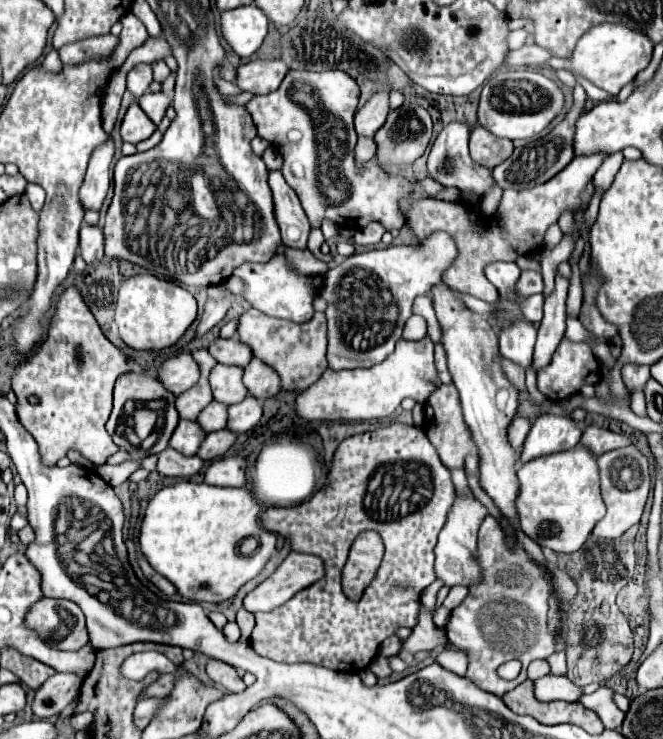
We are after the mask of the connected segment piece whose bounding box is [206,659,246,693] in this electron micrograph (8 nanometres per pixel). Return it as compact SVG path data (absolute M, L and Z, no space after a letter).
M212 659L212 661L208 661L208 665L206 665L206 673L208 673L208 677L210 677L214 683L222 685L228 693L242 693L242 691L246 689L246 685L244 685L244 681L238 677L236 669L234 669L232 665L228 665L228 663L222 663L222 661Z

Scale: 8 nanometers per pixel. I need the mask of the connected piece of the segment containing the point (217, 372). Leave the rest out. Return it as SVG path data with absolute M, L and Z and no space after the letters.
M218 363L210 373L210 387L214 399L226 405L242 401L248 395L248 389L242 383L242 373L244 373L242 367Z

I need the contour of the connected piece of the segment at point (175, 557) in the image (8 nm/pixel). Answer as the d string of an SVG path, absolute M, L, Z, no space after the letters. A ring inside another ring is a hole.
M180 481L176 485L160 489L148 503L140 527L140 549L148 557L150 565L176 585L182 597L196 603L202 601L220 603L232 599L244 583L254 579L276 551L278 535L268 529L262 529L260 513L262 505L254 499L254 495L246 487L214 487L206 483ZM246 537L258 539L258 549L252 555L242 555L238 549L242 539Z

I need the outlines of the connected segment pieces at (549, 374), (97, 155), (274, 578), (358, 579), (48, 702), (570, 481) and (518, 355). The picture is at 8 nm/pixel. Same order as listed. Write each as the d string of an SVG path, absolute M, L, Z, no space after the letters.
M562 339L552 363L538 375L538 389L550 401L558 401L562 397L576 395L586 379L592 379L598 373L600 363L588 343L570 343Z
M108 139L108 145L102 145L94 151L90 165L88 165L88 173L86 179L78 191L80 203L84 207L84 211L100 211L102 201L108 193L110 187L110 177L108 177L108 169L110 169L110 161L114 155L114 143Z
M292 551L266 581L244 597L244 609L250 613L272 611L322 577L324 561L320 557Z
M362 531L352 549L348 563L342 571L342 588L346 596L359 601L367 585L372 583L382 561L382 539L376 531Z
M56 673L38 691L32 703L32 711L38 719L60 715L78 695L82 677L76 673Z
M584 445L522 463L518 467L518 483L520 491L516 511L520 529L540 547L574 553L580 545L584 545L594 525L606 513L606 505L600 495L598 457Z
M532 323L514 325L500 333L500 353L504 359L520 365L524 371L532 363L532 351L536 341L536 329Z

